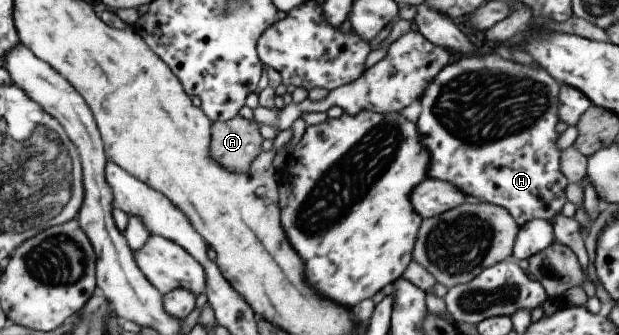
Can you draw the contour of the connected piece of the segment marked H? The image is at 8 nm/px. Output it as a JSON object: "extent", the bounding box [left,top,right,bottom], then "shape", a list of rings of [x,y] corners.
{"extent":[418,54,569,227],"shape":[[[476,54],[472,57],[462,57],[454,63],[446,65],[436,78],[428,83],[423,92],[420,105],[422,113],[418,117],[418,127],[420,133],[420,143],[424,149],[428,149],[430,160],[428,163],[428,178],[452,183],[458,191],[462,191],[466,196],[473,196],[479,199],[480,203],[490,203],[494,206],[502,207],[508,211],[518,227],[526,225],[532,219],[544,219],[551,221],[556,215],[561,214],[561,210],[567,202],[566,187],[569,184],[567,178],[560,168],[560,157],[562,150],[556,147],[556,141],[560,135],[556,131],[556,125],[560,121],[559,110],[561,109],[560,94],[562,87],[544,69],[535,65],[516,65],[516,62],[504,61],[502,57],[496,55]]]}

